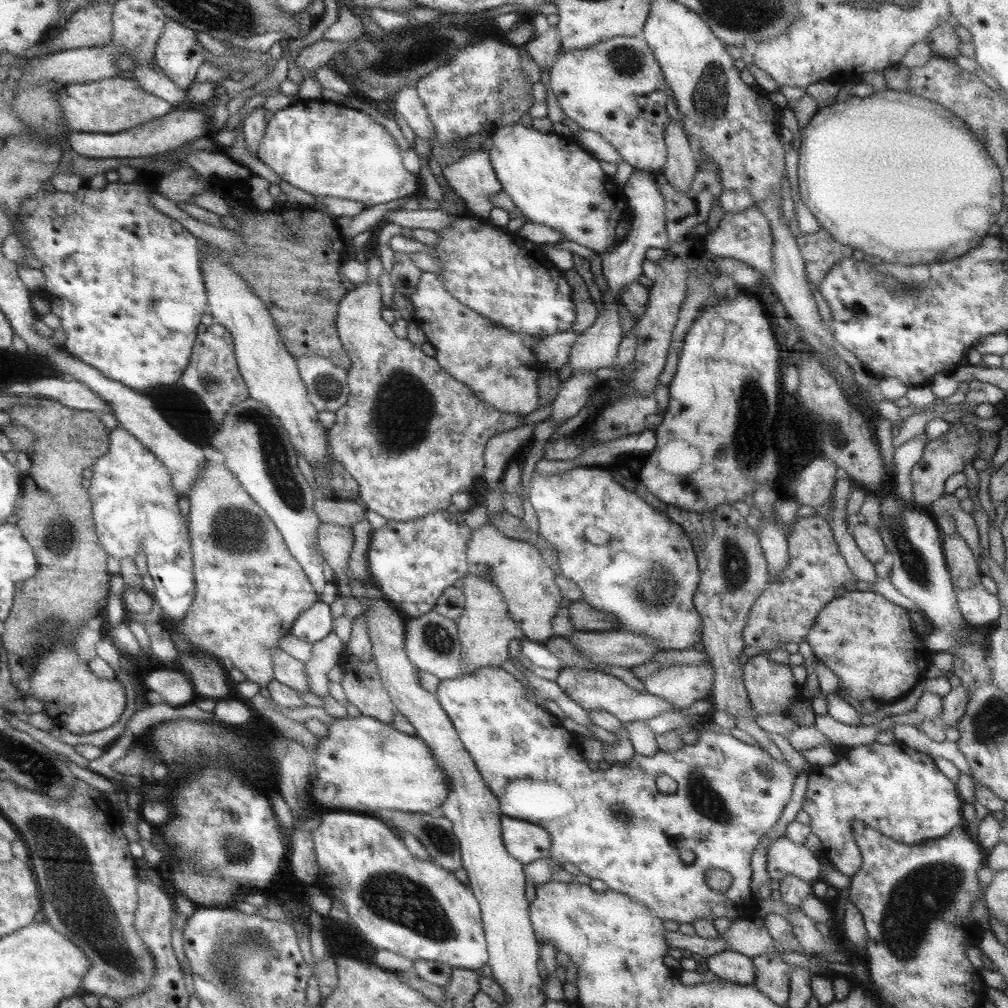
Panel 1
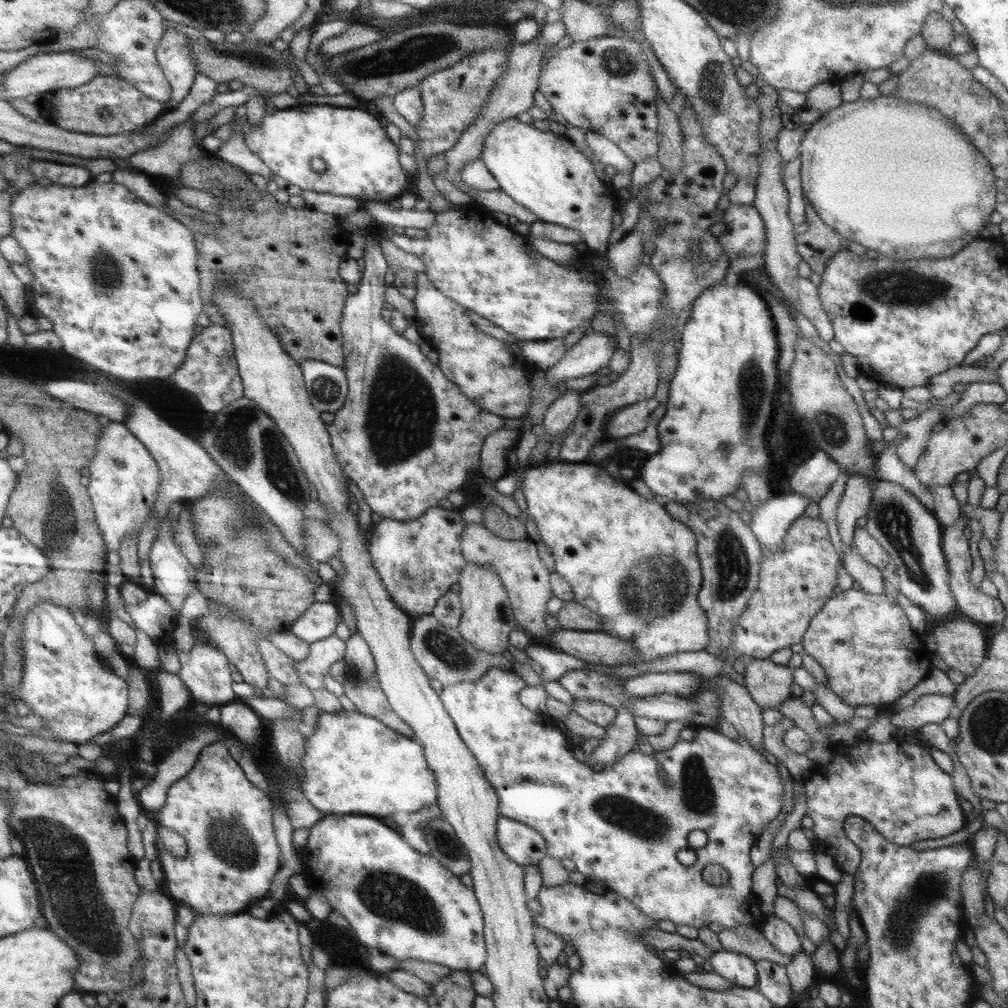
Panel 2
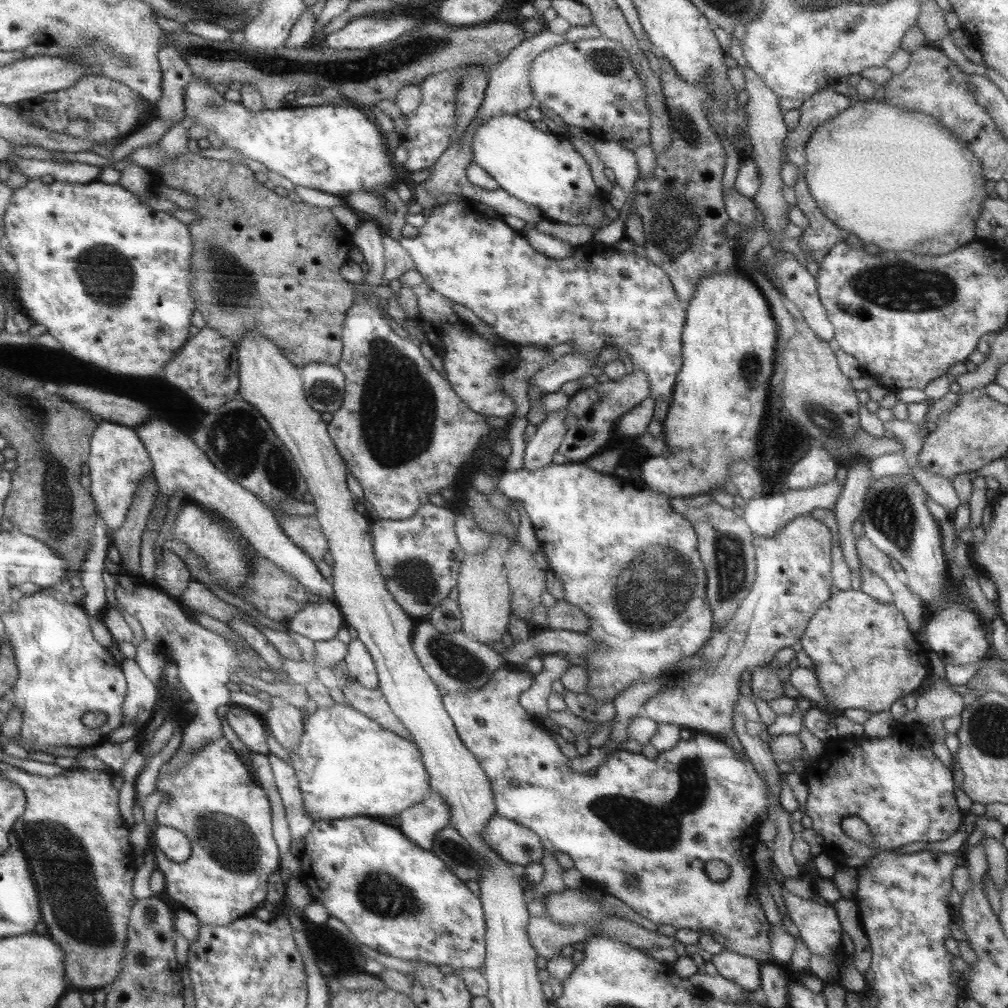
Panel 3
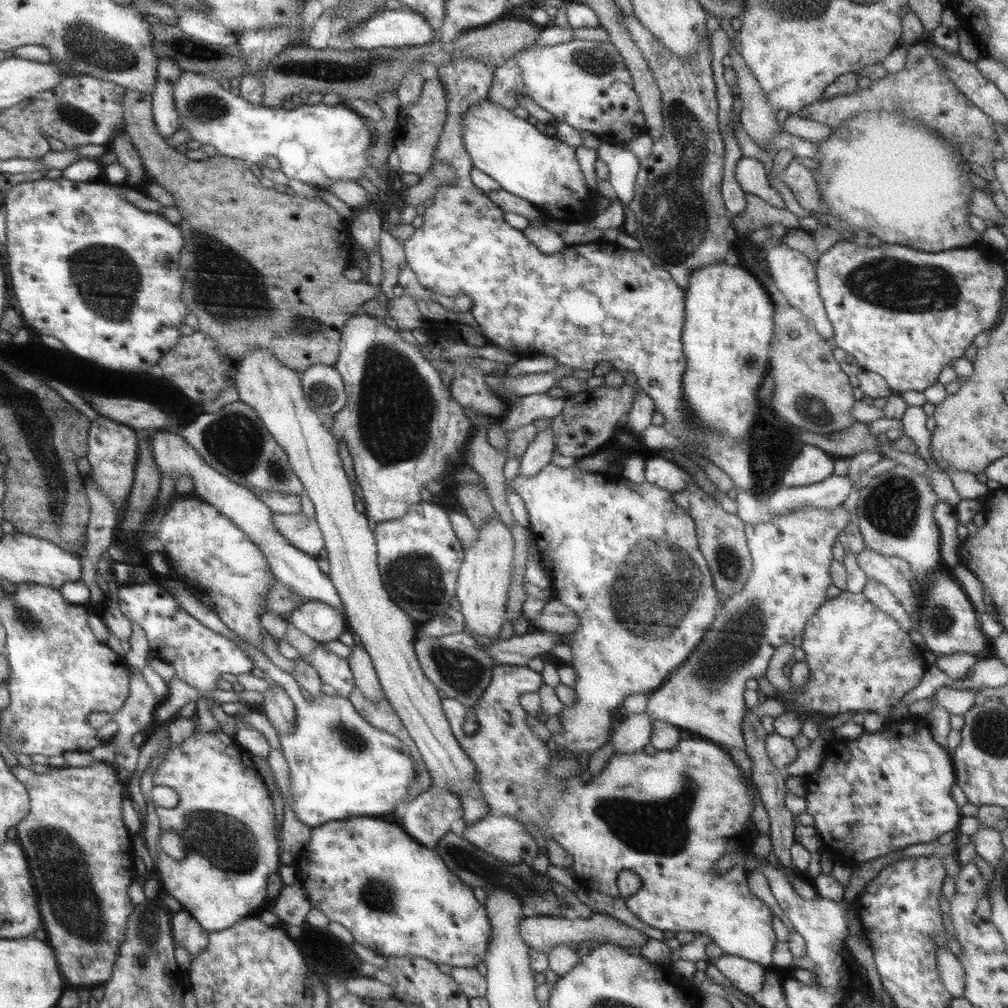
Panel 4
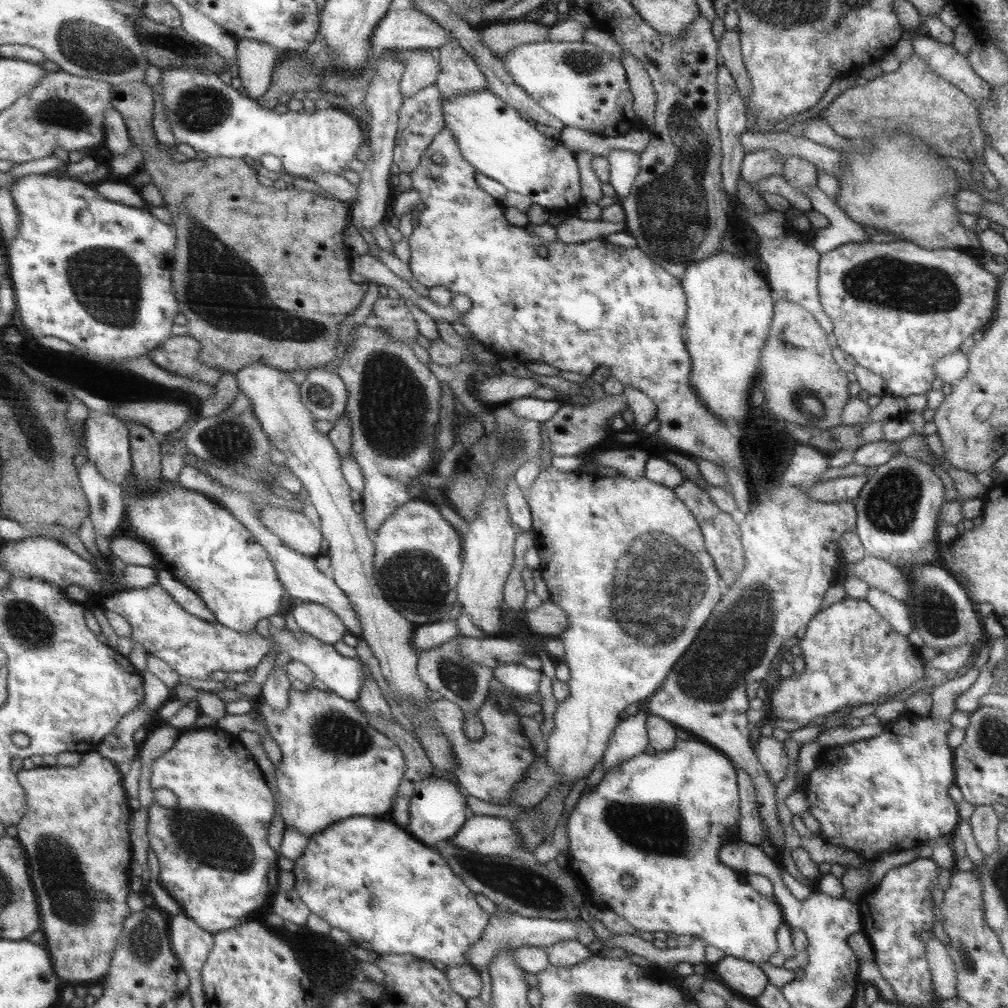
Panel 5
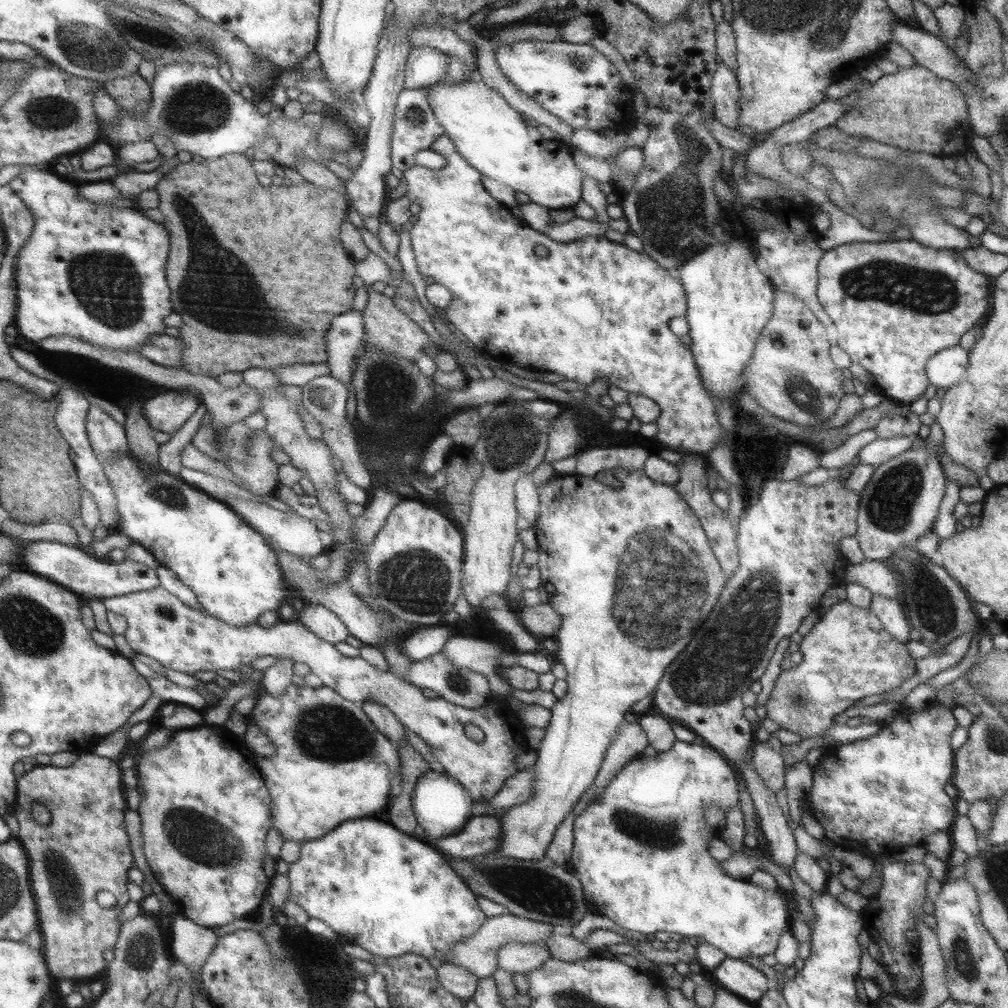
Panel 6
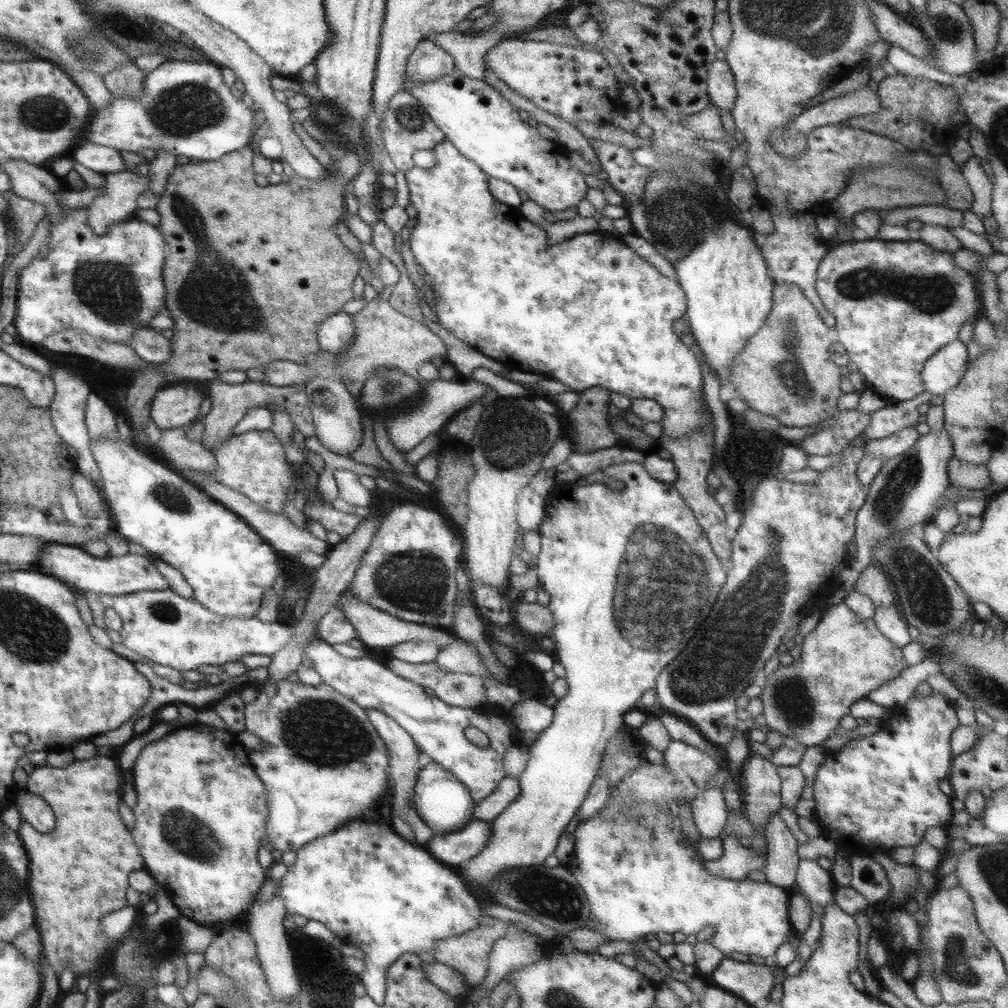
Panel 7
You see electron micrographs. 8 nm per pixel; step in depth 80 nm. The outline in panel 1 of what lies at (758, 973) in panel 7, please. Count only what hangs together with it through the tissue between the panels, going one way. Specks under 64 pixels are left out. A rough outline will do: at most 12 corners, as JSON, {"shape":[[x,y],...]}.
{"shape":[[726,949],[707,957],[719,980],[755,982],[752,960]]}

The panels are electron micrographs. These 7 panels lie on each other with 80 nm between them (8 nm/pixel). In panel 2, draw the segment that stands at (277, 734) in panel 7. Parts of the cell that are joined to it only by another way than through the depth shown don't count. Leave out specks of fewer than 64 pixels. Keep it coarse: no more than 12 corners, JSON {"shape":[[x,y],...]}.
{"shape":[[319,711],[300,789],[323,815],[436,804],[422,746]]}

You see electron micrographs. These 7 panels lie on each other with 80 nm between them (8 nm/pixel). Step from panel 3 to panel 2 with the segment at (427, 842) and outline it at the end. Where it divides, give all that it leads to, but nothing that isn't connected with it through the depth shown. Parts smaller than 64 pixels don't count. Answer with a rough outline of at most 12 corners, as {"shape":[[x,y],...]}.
{"shape":[[432,804],[417,812],[397,828],[403,840],[421,854],[429,847],[422,826],[440,816]]}

